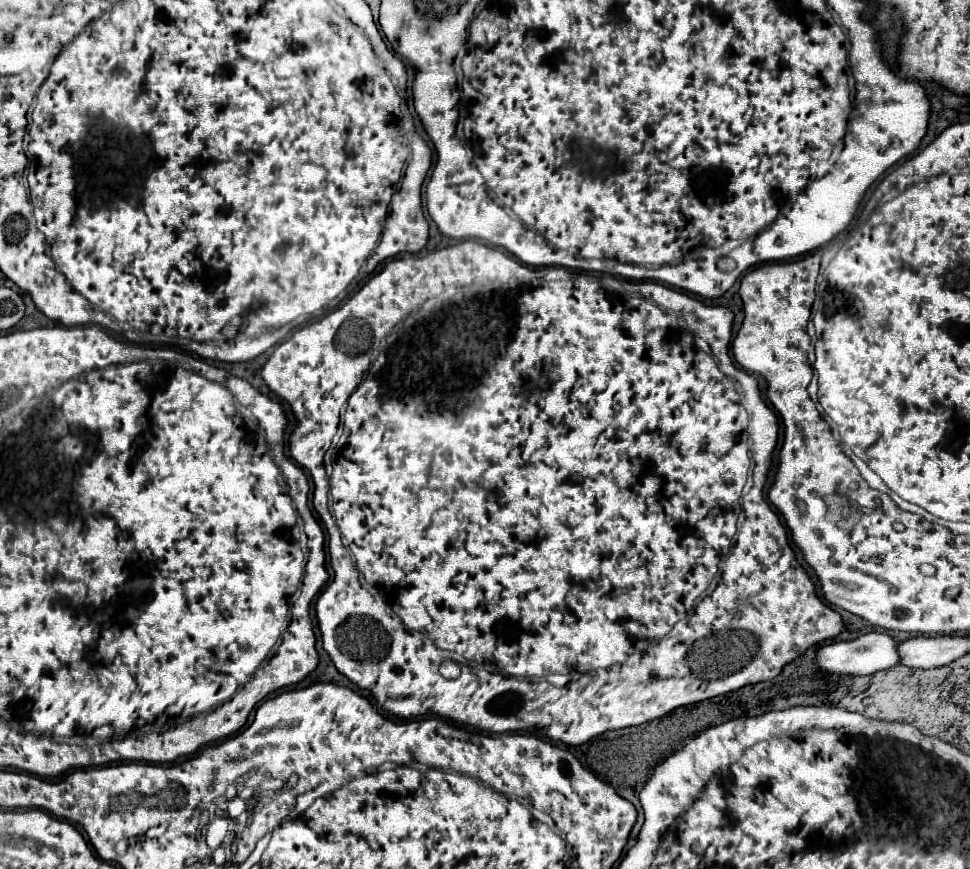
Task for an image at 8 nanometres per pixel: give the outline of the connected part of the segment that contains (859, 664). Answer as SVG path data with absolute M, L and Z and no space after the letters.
M870 632L864 634L856 640L848 640L848 642L834 642L834 644L826 644L818 650L816 654L816 662L822 670L826 670L828 674L854 674L854 676L866 676L866 674L874 674L880 670L888 670L898 666L898 640L888 636L888 634L878 634L878 632Z

